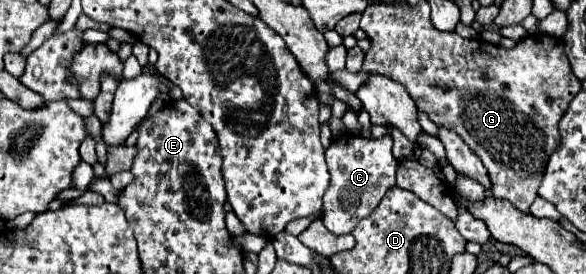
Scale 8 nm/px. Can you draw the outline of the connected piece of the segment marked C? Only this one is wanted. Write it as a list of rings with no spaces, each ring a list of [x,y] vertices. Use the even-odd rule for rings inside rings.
[[[347,133],[329,145],[325,159],[331,173],[331,185],[323,195],[323,225],[331,233],[351,233],[361,219],[373,213],[383,195],[395,187],[393,177],[399,163],[395,161],[391,147],[393,141],[389,135],[381,139],[363,139],[353,133]]]

